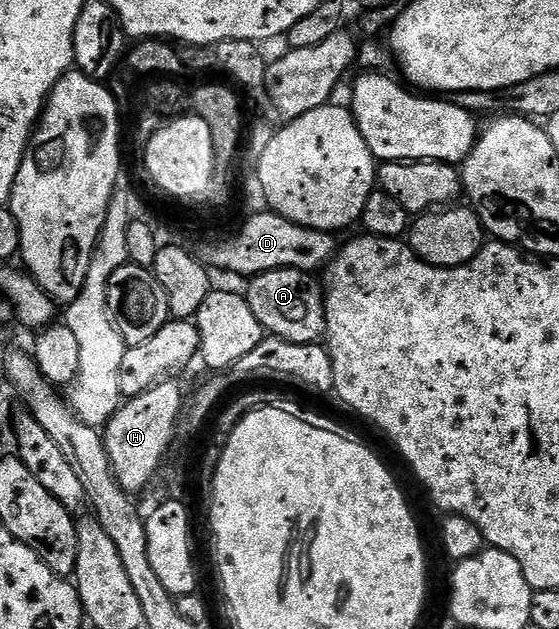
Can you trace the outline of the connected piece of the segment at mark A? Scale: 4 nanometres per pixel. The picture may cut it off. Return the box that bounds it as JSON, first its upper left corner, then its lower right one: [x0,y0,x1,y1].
[247,268,325,344]

